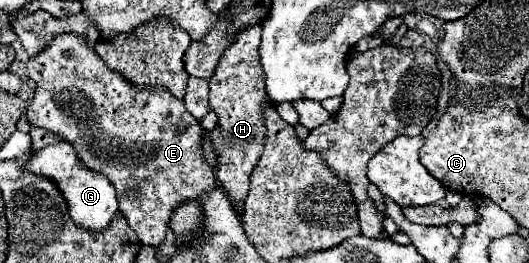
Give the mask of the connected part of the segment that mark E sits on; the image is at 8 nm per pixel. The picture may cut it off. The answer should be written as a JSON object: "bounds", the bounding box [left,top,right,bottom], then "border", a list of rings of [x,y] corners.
{"bounds":[25,33,217,247],"border":[[[65,33],[51,39],[45,45],[45,51],[29,57],[25,67],[27,75],[37,81],[37,95],[27,107],[29,123],[63,135],[73,143],[85,167],[109,177],[117,189],[119,211],[137,231],[143,245],[159,247],[165,241],[173,211],[189,199],[197,201],[217,185],[213,167],[209,167],[201,155],[203,129],[185,109],[185,103],[167,93],[163,87],[137,87],[135,83],[129,83],[125,77],[117,75],[117,71],[111,67],[105,67],[95,51],[95,45],[85,43],[85,35]]]}

